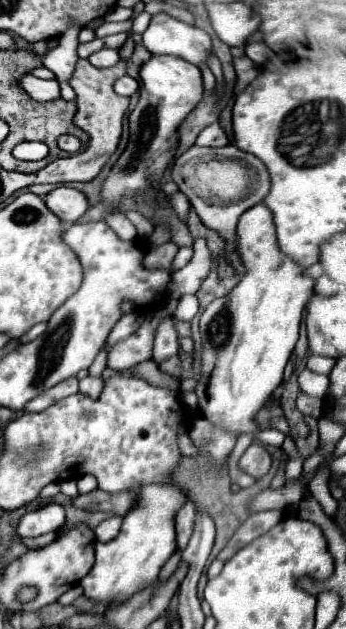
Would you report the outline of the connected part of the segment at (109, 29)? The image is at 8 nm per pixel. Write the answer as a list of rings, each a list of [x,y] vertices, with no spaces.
[[[125,20],[125,22],[103,22],[103,24],[95,30],[95,34],[97,34],[97,38],[105,38],[105,36],[109,36],[109,34],[127,32],[127,30],[131,30],[131,20]]]

